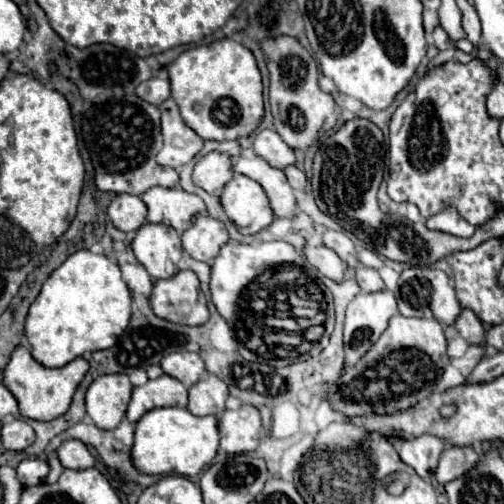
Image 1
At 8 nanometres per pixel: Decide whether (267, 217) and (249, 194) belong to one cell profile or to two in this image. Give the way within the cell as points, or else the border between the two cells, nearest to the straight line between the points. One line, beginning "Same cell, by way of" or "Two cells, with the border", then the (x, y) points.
Same cell, by way of (253, 208)

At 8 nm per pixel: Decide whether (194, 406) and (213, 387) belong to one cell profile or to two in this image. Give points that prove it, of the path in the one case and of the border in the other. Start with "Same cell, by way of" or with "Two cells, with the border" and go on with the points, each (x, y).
Same cell, by way of (208, 386)

